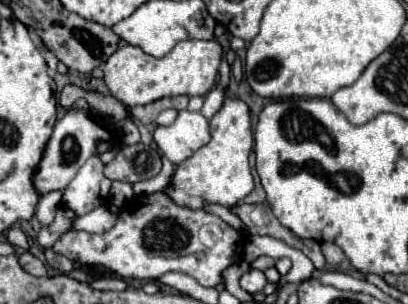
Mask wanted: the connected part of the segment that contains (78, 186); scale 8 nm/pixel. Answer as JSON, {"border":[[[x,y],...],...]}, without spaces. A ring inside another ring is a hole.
{"border":[[[99,142],[97,154],[83,164],[75,180],[71,180],[69,186],[65,188],[61,204],[63,208],[71,210],[75,216],[85,216],[87,212],[109,202],[111,180],[103,176],[103,162],[99,160],[99,154],[111,148],[113,142]]]}

